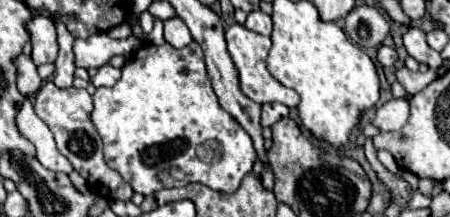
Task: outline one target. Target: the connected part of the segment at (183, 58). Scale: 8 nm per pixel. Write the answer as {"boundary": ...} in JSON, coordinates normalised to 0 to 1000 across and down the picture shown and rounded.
{"boundary":[[[427,189],[427,198],[422,198],[418,217],[409,217],[409,226],[387,226],[387,217],[373,207],[373,198],[364,198],[364,207],[338,207],[338,198],[316,207],[316,217],[280,281],[280,300],[271,309],[271,355],[267,355],[267,373],[262,373],[253,401],[218,401],[204,456],[209,456],[204,567],[213,576],[213,594],[218,594],[218,613],[222,613],[227,650],[231,650],[231,733],[236,733],[236,751],[240,751],[249,779],[258,779],[258,788],[293,853],[293,871],[298,871],[302,889],[338,899],[338,889],[347,889],[347,880],[356,880],[356,871],[369,871],[369,862],[409,862],[409,853],[431,843],[431,834],[440,834],[440,843],[449,843],[449,853],[458,853],[458,862],[467,862],[467,871],[476,871],[476,880],[520,889],[520,880],[533,862],[538,825],[560,788],[560,760],[569,751],[569,696],[564,696],[564,677],[560,677],[556,622],[551,622],[542,594],[533,594],[533,576],[489,493],[484,447],[480,447],[476,419],[471,419],[467,364],[462,364],[462,346],[458,346],[453,253],[449,253],[444,207],[436,207],[436,189]]]}

